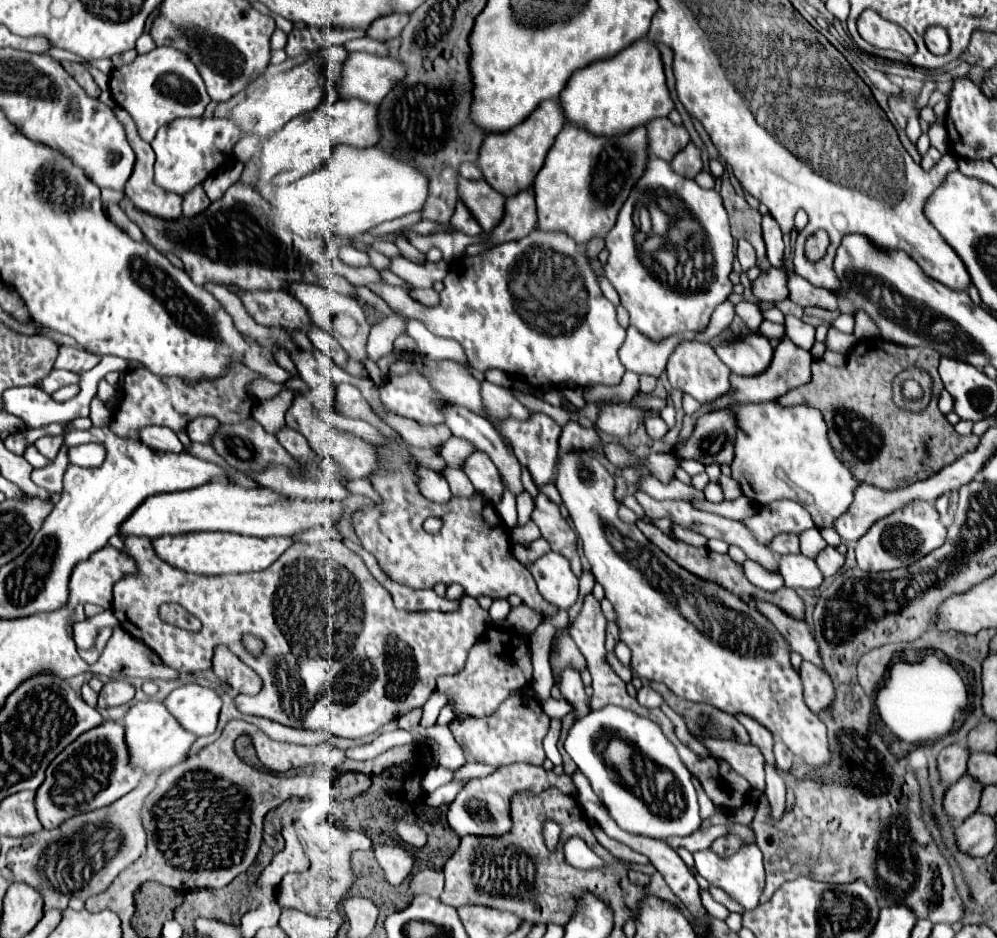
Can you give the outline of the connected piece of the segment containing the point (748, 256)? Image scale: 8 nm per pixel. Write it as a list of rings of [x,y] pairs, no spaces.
[[[738,241],[736,255],[738,255],[738,261],[740,261],[744,271],[756,265],[756,251],[754,251],[754,247],[748,241]]]

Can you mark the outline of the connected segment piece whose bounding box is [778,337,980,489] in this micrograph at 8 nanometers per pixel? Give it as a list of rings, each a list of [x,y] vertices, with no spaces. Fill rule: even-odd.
[[[880,337],[874,339],[862,339],[858,341],[858,345],[854,347],[854,351],[848,355],[848,361],[844,367],[828,367],[822,359],[814,359],[812,361],[812,379],[800,387],[790,389],[784,397],[780,397],[778,401],[782,405],[812,405],[820,411],[824,411],[824,421],[828,423],[828,431],[830,437],[836,435],[836,439],[840,439],[840,443],[856,443],[858,447],[836,447],[836,453],[840,455],[840,459],[844,459],[844,463],[848,463],[848,467],[852,467],[852,471],[856,471],[856,477],[864,483],[876,485],[876,487],[902,487],[902,483],[914,483],[920,479],[926,479],[928,475],[934,475],[936,471],[940,471],[940,467],[946,467],[950,463],[954,463],[960,455],[974,451],[980,445],[980,437],[978,435],[960,435],[956,433],[954,425],[948,423],[948,419],[940,413],[938,409],[938,397],[944,389],[942,379],[938,375],[938,361],[940,361],[940,353],[930,349],[930,347],[900,347],[888,341],[882,341]],[[908,367],[920,367],[926,369],[932,379],[934,379],[934,395],[932,401],[928,405],[928,409],[924,413],[910,413],[910,411],[902,411],[894,405],[892,401],[892,391],[890,391],[890,383],[894,379],[896,373],[908,369]],[[890,457],[894,457],[894,467],[888,467]]]

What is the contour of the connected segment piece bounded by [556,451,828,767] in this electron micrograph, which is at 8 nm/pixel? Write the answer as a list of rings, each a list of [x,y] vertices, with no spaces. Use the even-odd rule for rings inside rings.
[[[584,451],[560,455],[556,487],[568,507],[576,533],[582,539],[590,569],[616,611],[620,641],[624,641],[632,651],[632,669],[642,679],[664,683],[682,699],[708,703],[726,713],[744,713],[756,719],[794,755],[802,755],[802,759],[806,759],[812,767],[828,763],[826,725],[806,707],[799,671],[790,663],[788,641],[772,625],[772,621],[768,621],[768,617],[764,617],[754,605],[738,599],[726,587],[692,575],[648,541],[636,525],[620,521],[620,503],[614,499],[614,479],[592,453]]]

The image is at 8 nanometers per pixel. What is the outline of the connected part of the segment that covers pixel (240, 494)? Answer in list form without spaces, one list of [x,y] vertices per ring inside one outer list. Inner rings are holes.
[[[212,481],[194,489],[176,493],[158,493],[148,497],[134,513],[122,521],[120,537],[162,537],[162,535],[186,535],[196,531],[228,531],[250,537],[292,535],[310,527],[338,521],[342,511],[340,501],[292,501],[274,493],[272,489],[244,489],[236,483]]]

